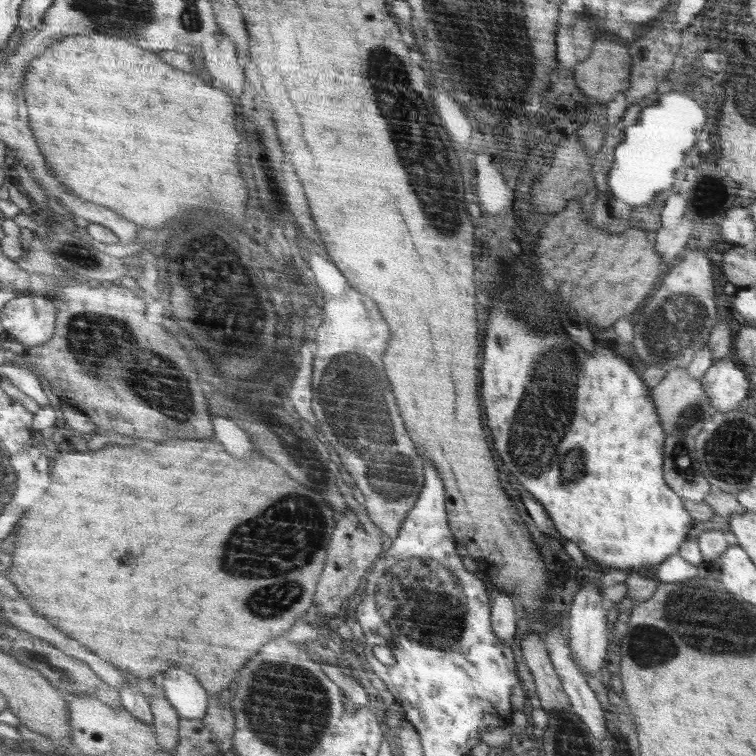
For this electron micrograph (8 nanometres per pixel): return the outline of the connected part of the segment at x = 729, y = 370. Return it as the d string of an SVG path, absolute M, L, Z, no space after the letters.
M719 358L700 378L704 392L718 411L734 411L750 392L750 380L732 358Z

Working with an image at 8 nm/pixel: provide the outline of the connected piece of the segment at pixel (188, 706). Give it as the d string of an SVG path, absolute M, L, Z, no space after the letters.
M172 670L164 680L166 696L182 718L202 718L205 715L210 696L202 685L198 684L194 674L186 670Z

